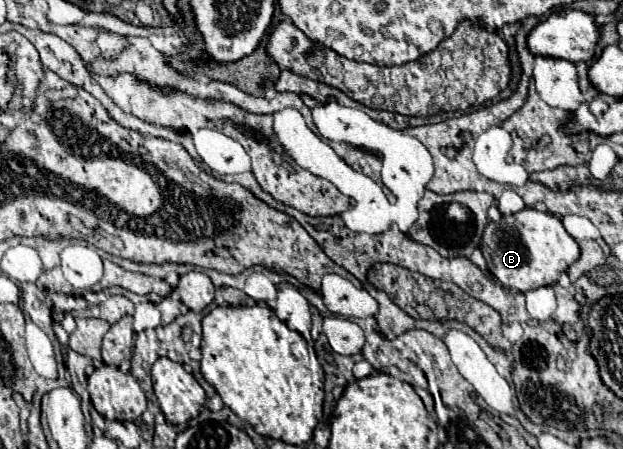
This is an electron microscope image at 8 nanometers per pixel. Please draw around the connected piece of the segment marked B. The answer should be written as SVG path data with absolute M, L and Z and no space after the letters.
M526 207L514 215L502 217L500 223L488 223L482 235L482 245L490 257L490 273L500 285L514 291L530 291L544 285L554 285L578 257L580 247L570 237L558 217L534 207Z

